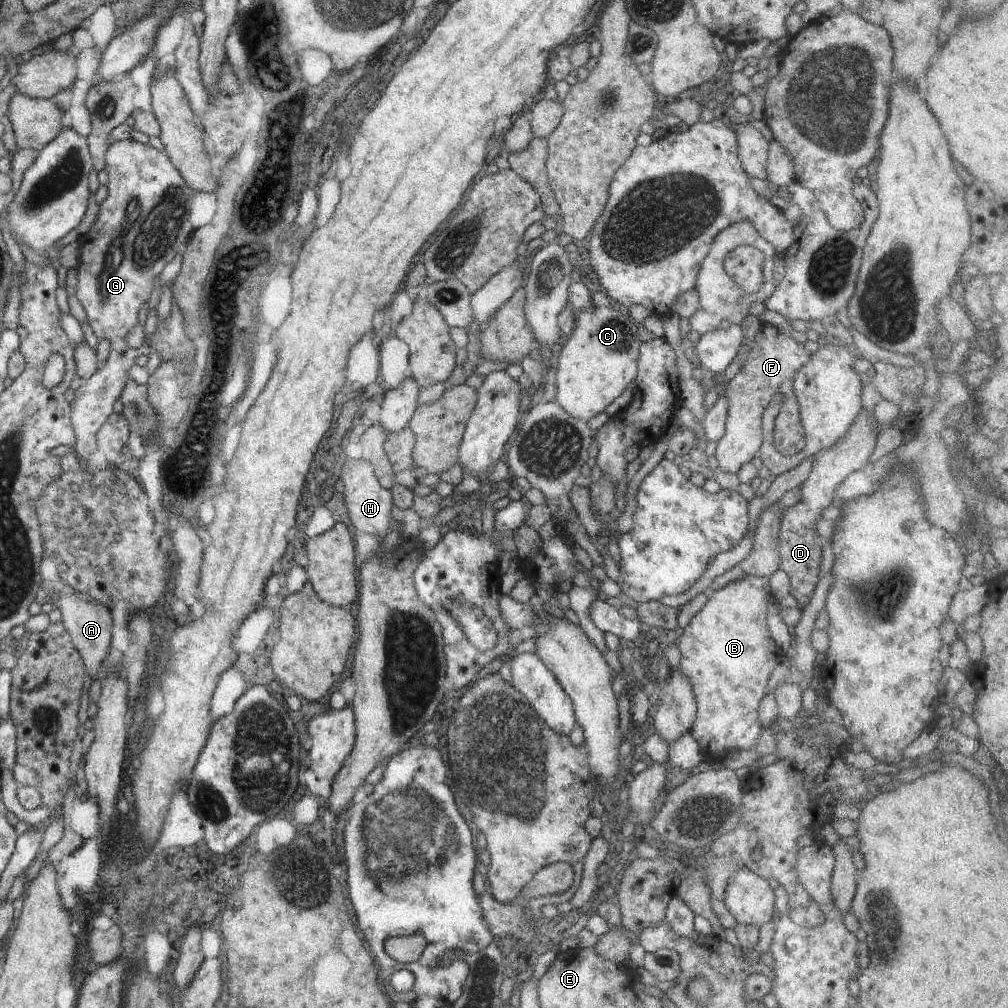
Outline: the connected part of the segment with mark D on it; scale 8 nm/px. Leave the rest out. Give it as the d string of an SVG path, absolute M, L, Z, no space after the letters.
M860 412L844 438L840 438L834 446L820 450L814 455L812 472L800 486L802 500L783 513L778 532L778 552L780 554L780 569L790 579L790 594L796 598L802 609L811 602L815 587L819 581L819 570L823 560L820 534L816 531L815 522L822 517L822 511L832 506L840 484L850 477L850 474L865 470L868 458L875 449L875 442L880 424L872 412Z

